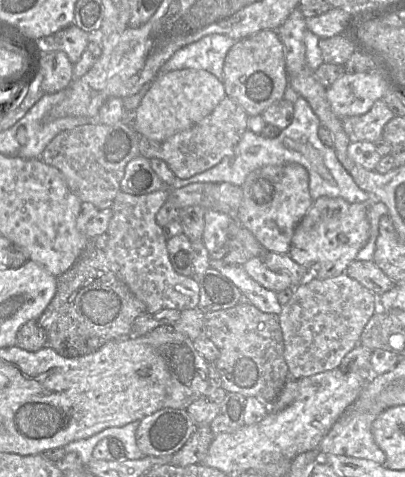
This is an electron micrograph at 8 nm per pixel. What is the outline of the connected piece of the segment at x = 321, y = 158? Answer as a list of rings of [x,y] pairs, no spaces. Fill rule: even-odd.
[[[291,96],[294,105],[292,123],[281,131],[275,138],[266,138],[246,130],[231,156],[224,158],[213,168],[194,175],[188,179],[175,179],[166,188],[183,188],[191,183],[231,183],[241,186],[248,175],[262,167],[273,165],[282,166],[289,163],[302,165],[309,173],[309,192],[313,201],[320,197],[342,198],[349,203],[371,203],[374,199],[363,191],[353,180],[338,160],[335,150],[325,146],[319,138],[320,120],[313,112],[310,104],[300,96]]]

